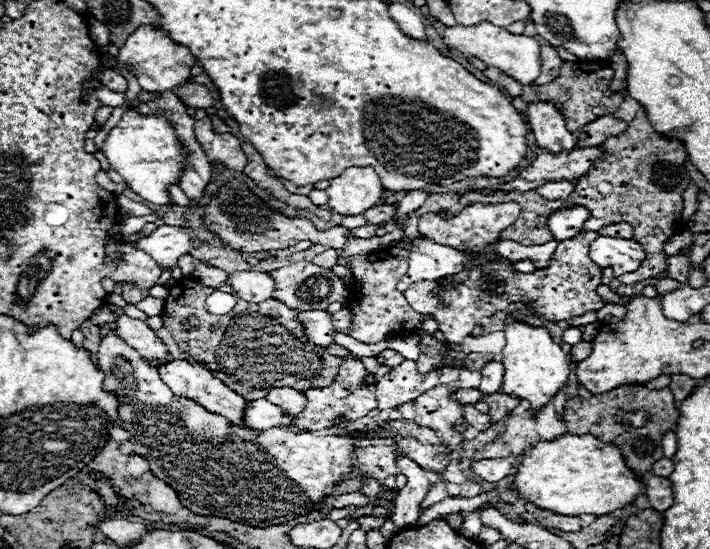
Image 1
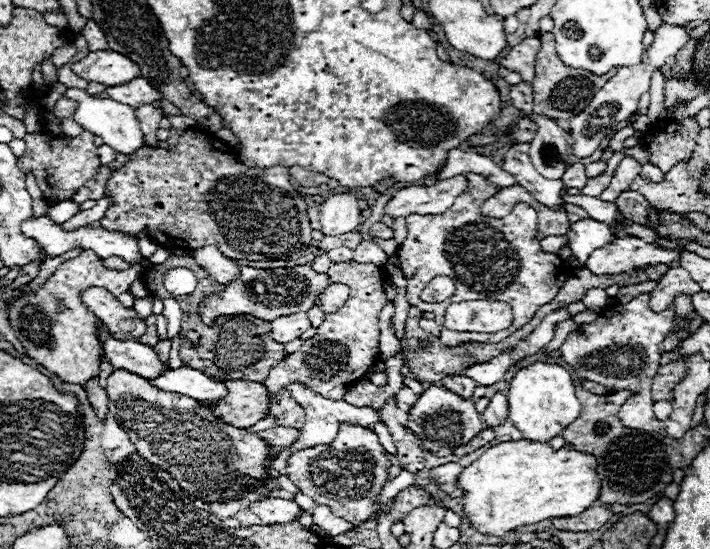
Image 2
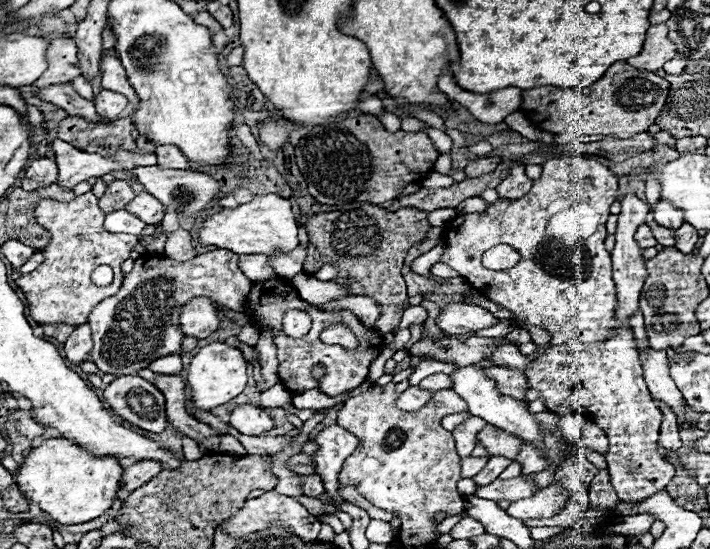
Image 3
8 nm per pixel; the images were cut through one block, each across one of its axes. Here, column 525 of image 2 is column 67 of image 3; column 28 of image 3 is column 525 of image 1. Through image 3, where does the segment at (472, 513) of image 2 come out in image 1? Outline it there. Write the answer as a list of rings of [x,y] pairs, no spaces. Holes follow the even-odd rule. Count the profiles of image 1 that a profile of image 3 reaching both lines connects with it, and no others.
[[[562,434],[554,440],[538,442],[522,454],[512,490],[516,490],[522,500],[542,510],[552,510],[554,514],[600,516],[628,506],[642,492],[642,482],[624,464],[624,458],[614,444],[604,444],[588,434]]]

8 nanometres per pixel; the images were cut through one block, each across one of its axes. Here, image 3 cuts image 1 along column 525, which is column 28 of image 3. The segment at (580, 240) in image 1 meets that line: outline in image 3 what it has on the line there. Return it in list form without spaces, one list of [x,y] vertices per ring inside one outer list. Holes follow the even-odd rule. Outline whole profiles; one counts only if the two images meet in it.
[[[92,192],[76,196],[72,202],[54,202],[46,198],[34,206],[34,214],[36,222],[50,232],[50,244],[40,250],[44,262],[34,272],[20,276],[16,280],[16,286],[26,294],[30,316],[38,324],[62,322],[78,328],[82,322],[86,322],[88,312],[98,302],[120,290],[124,280],[120,266],[130,258],[130,250],[138,244],[138,238],[126,234],[106,234],[106,230],[102,230],[102,218],[106,218],[106,214],[98,208],[98,198]],[[100,264],[114,268],[114,282],[104,288],[90,282],[90,274]]]

